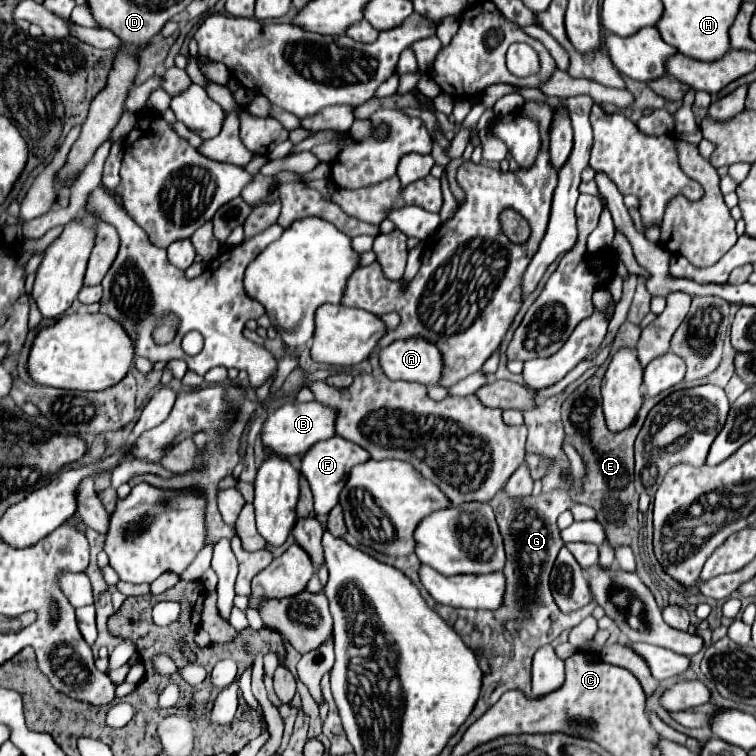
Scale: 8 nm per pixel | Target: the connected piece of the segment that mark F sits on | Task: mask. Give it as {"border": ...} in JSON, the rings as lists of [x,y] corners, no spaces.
{"border":[[[335,435],[329,441],[323,443],[315,443],[315,447],[311,447],[301,461],[301,473],[307,477],[313,497],[315,497],[315,515],[327,515],[339,501],[341,489],[345,487],[345,481],[351,473],[351,469],[355,465],[361,465],[365,461],[369,461],[371,455],[369,451],[365,451],[363,447],[359,447],[357,443],[351,443],[339,435]]]}

